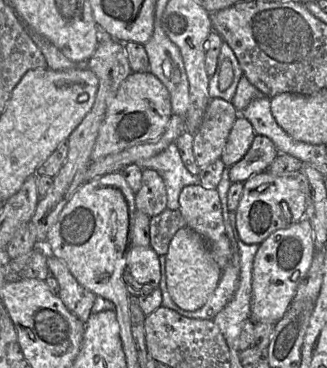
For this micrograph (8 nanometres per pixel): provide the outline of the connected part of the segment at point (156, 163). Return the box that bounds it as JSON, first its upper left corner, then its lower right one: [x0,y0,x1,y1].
[136,141,200,209]

